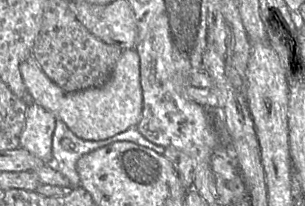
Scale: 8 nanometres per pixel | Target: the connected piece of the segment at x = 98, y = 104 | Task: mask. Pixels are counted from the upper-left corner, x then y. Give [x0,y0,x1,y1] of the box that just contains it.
[20,49,142,141]

